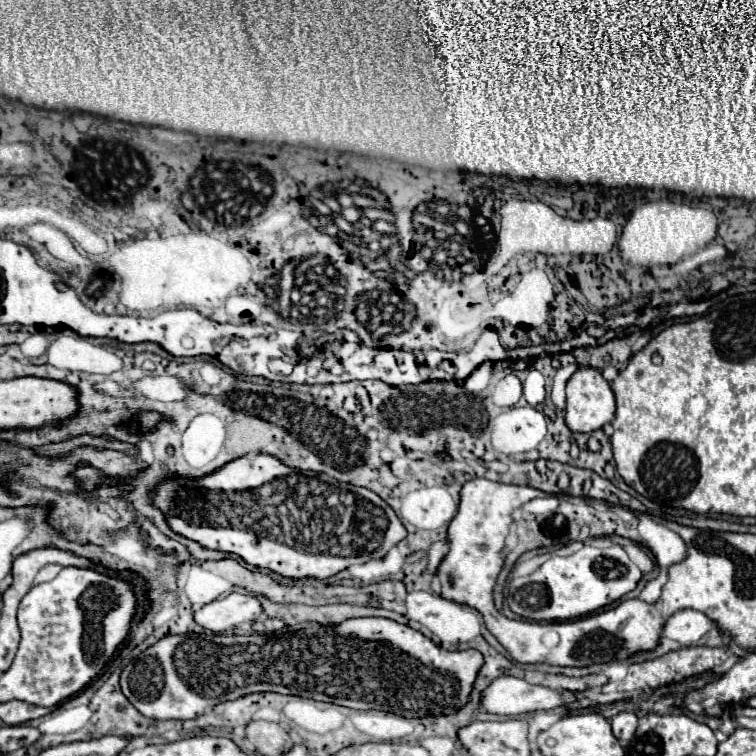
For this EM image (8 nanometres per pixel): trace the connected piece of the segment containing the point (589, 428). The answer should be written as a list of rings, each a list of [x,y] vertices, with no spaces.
[[[580,366],[572,378],[566,384],[566,424],[572,432],[594,432],[602,428],[606,422],[614,420],[616,412],[616,402],[614,402],[614,392],[610,388],[610,382],[604,380],[602,372],[592,368],[592,366]]]

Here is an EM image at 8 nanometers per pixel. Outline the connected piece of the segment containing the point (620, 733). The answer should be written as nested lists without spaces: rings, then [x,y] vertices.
[[[622,710],[612,718],[612,732],[620,740],[622,746],[626,746],[630,742],[630,738],[634,736],[636,724],[638,724],[638,718],[630,710]]]

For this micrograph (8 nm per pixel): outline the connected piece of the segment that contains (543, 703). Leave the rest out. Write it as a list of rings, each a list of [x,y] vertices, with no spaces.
[[[500,676],[482,692],[480,710],[494,714],[526,714],[538,710],[552,710],[558,706],[572,706],[578,700],[576,692],[552,690],[546,686],[528,684],[522,678]]]

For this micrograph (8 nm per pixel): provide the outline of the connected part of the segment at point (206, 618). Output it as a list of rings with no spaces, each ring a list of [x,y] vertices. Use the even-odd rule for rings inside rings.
[[[232,592],[194,612],[194,620],[206,630],[222,634],[242,622],[252,622],[260,618],[262,612],[262,604],[256,596]]]

